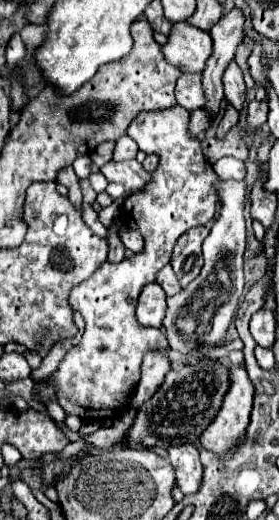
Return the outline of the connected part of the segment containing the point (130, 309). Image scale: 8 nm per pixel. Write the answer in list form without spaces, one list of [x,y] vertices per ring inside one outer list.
[[[179,105],[165,109],[165,111],[145,111],[139,113],[133,123],[127,129],[127,135],[139,145],[139,149],[143,153],[149,155],[157,155],[159,157],[159,165],[157,169],[151,173],[149,185],[145,185],[145,189],[129,195],[125,199],[125,203],[119,209],[119,215],[123,219],[123,223],[131,229],[137,229],[143,235],[145,247],[141,253],[135,253],[129,258],[123,259],[119,263],[109,263],[105,261],[89,279],[85,279],[83,283],[79,283],[77,287],[71,289],[71,299],[69,305],[79,311],[85,319],[85,333],[79,341],[79,345],[71,347],[67,351],[67,355],[63,357],[63,361],[59,363],[57,371],[51,373],[47,379],[35,381],[33,387],[33,397],[39,403],[45,403],[47,399],[39,397],[39,387],[41,383],[47,387],[55,389],[55,399],[57,403],[63,407],[65,415],[75,415],[81,419],[101,419],[107,411],[123,411],[129,407],[129,397],[133,395],[137,381],[141,377],[141,361],[143,355],[151,349],[165,349],[167,345],[167,338],[162,329],[155,329],[155,327],[145,327],[137,321],[135,317],[135,309],[137,309],[137,297],[141,293],[141,289],[147,283],[155,281],[157,271],[169,263],[171,251],[175,241],[189,231],[191,227],[199,227],[209,223],[215,213],[217,213],[217,195],[215,195],[215,181],[217,181],[217,173],[213,171],[213,165],[205,159],[203,149],[199,139],[195,139],[189,133],[189,111],[181,109]]]

